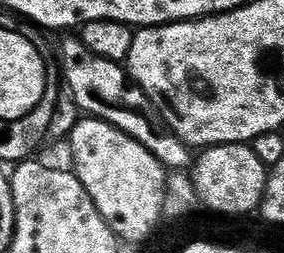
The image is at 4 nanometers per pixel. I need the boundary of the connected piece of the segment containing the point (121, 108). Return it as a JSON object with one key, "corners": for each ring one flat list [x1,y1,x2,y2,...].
{"corners":[[77,37,62,41,59,59,64,84,72,90,80,112,92,118,103,119,106,123,121,129,127,136,133,137,139,144,145,145,161,161,168,172,175,173,175,171,183,169,187,171,192,168,193,153,188,144,180,141,172,132,164,131,165,133,160,134,155,131,152,123,145,116,139,115,124,101,127,97,129,77,122,64,105,61,104,58,97,57,96,54,86,49,84,43]]}

